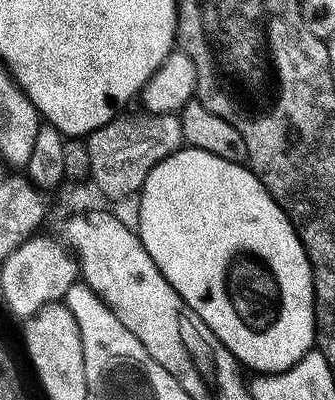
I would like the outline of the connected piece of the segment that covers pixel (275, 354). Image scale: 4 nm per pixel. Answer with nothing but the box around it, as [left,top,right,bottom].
[138,146,316,375]

